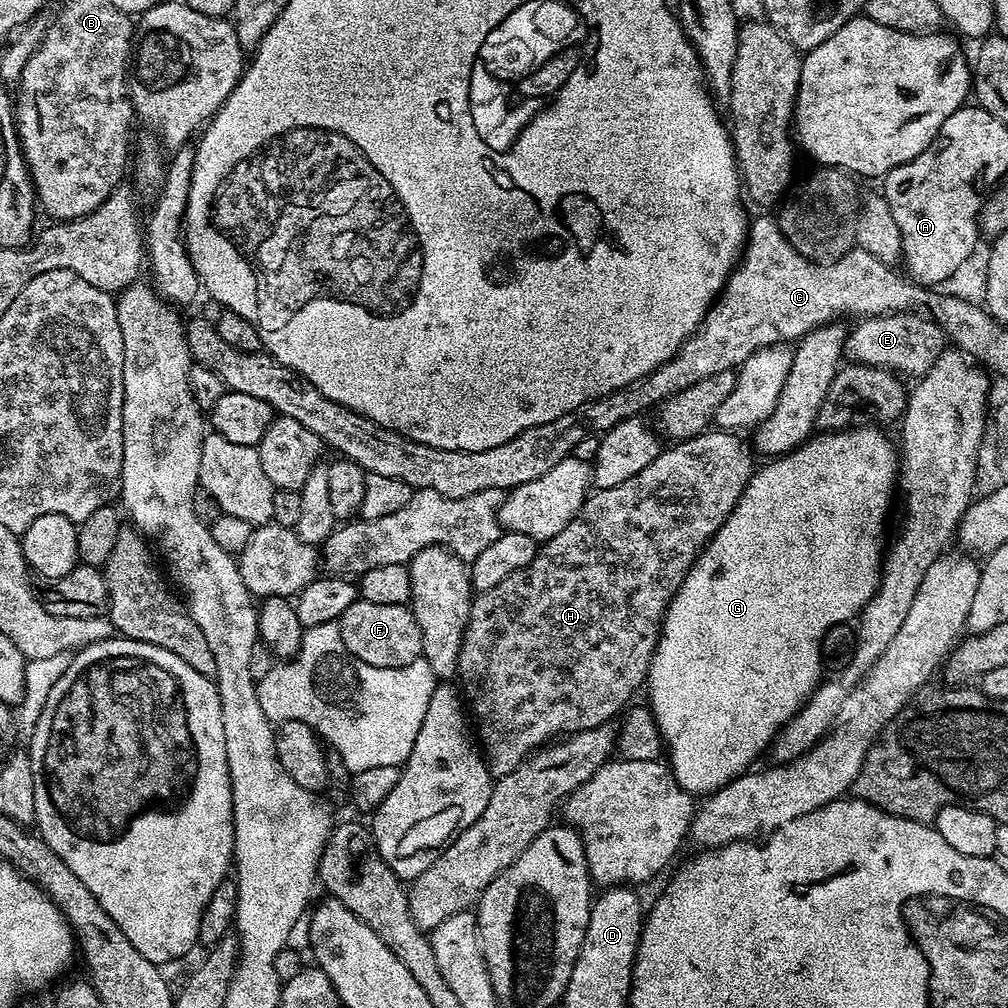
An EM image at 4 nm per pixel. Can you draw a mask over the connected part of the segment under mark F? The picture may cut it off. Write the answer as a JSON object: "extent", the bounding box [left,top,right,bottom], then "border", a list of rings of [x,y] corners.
{"extent":[338,598,422,668],"border":[[[358,598],[342,613],[338,623],[346,650],[358,658],[362,658],[362,662],[366,662],[370,666],[401,668],[402,666],[410,666],[410,662],[421,659],[422,630],[418,630],[418,622],[414,618],[411,607],[378,606],[378,602],[366,602]]]}

